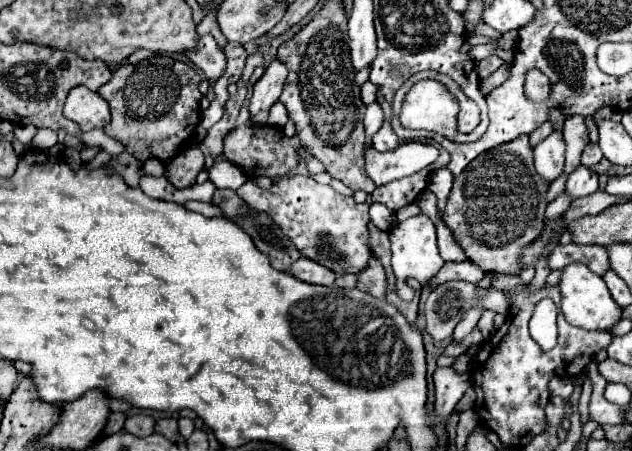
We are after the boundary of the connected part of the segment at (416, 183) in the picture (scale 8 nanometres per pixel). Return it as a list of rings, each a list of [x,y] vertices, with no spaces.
[[[415,173],[411,177],[391,181],[387,185],[377,187],[371,193],[371,199],[387,205],[391,211],[397,211],[417,199],[417,195],[427,187],[427,177],[429,173]]]

